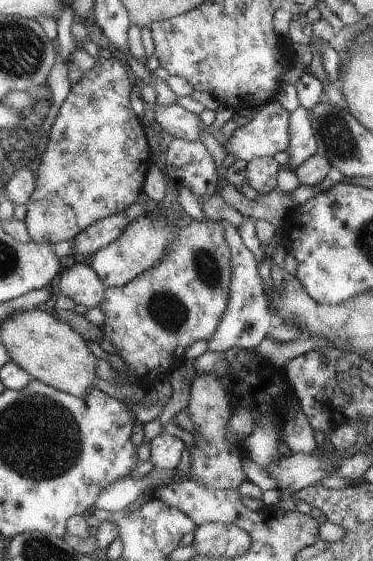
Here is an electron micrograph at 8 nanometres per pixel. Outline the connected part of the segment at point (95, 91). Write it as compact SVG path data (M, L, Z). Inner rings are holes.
M115 56L108 60L97 60L96 65L90 71L86 71L76 83L72 83L70 93L68 97L64 99L64 103L60 105L58 109L58 116L56 121L52 123L52 131L48 135L48 140L45 141L42 147L42 152L40 153L40 158L38 159L38 177L36 178L36 189L30 197L29 203L27 204L28 211L26 213L26 219L24 224L30 235L31 241L37 243L49 243L56 244L61 241L68 241L69 239L74 239L76 235L80 234L84 229L92 226L92 223L96 221L101 221L106 217L111 217L116 213L124 211L131 204L136 203L136 199L140 197L140 193L143 192L145 176L148 171L148 167L152 164L151 162L151 150L148 144L148 139L146 138L143 126L139 121L139 117L132 109L130 102L130 93L133 89L131 83L132 74L130 69L125 64L123 59L119 56Z

